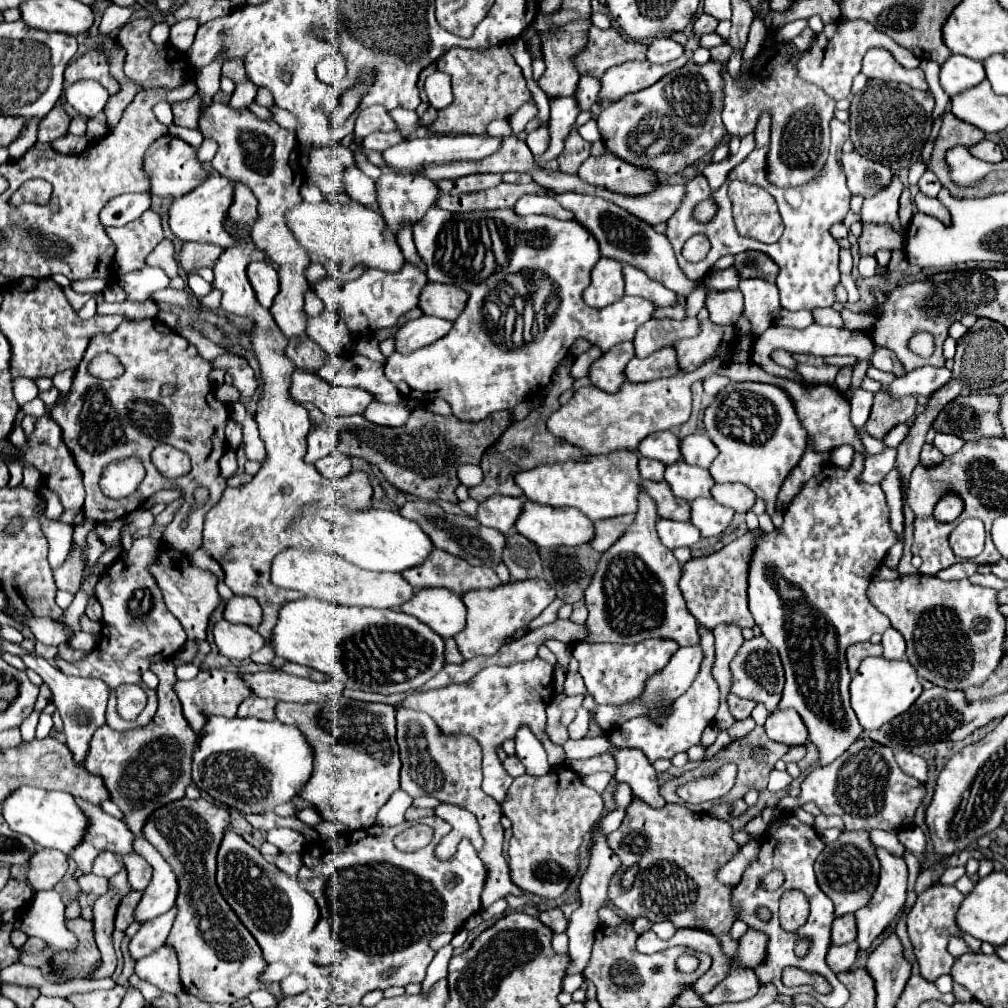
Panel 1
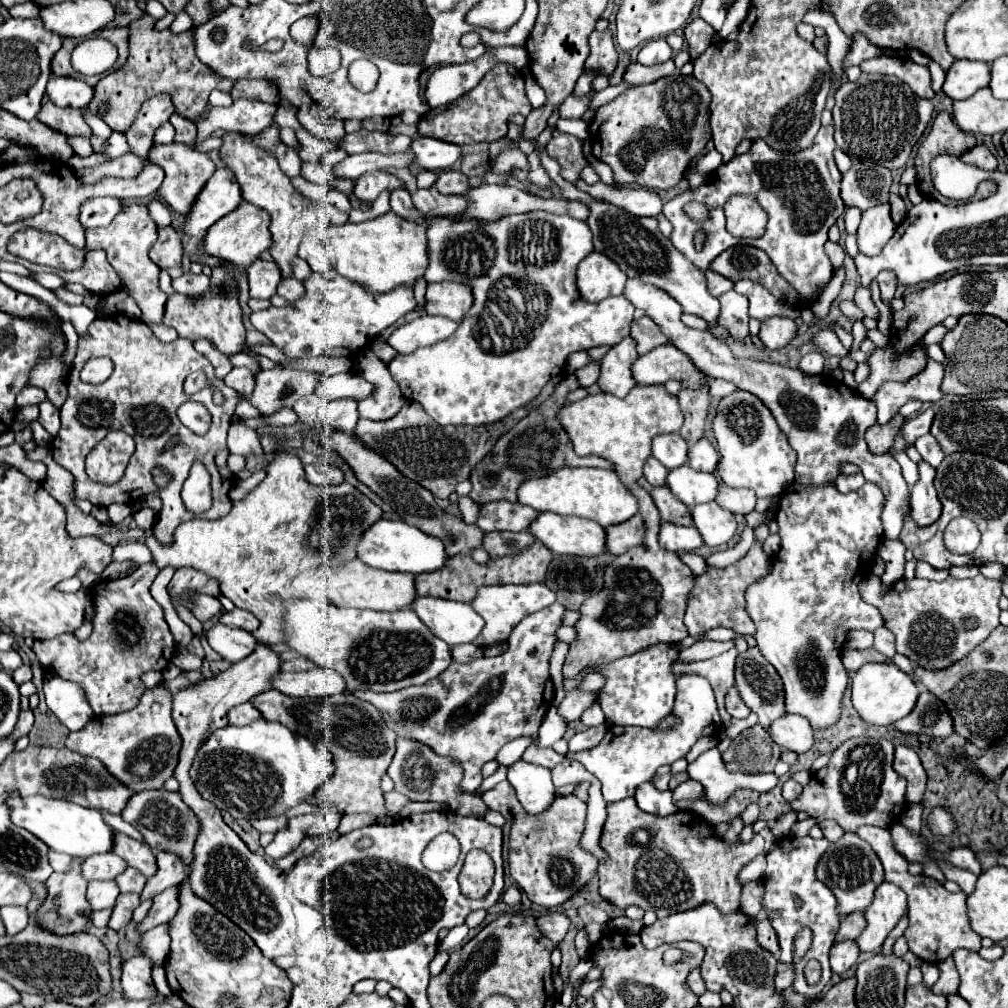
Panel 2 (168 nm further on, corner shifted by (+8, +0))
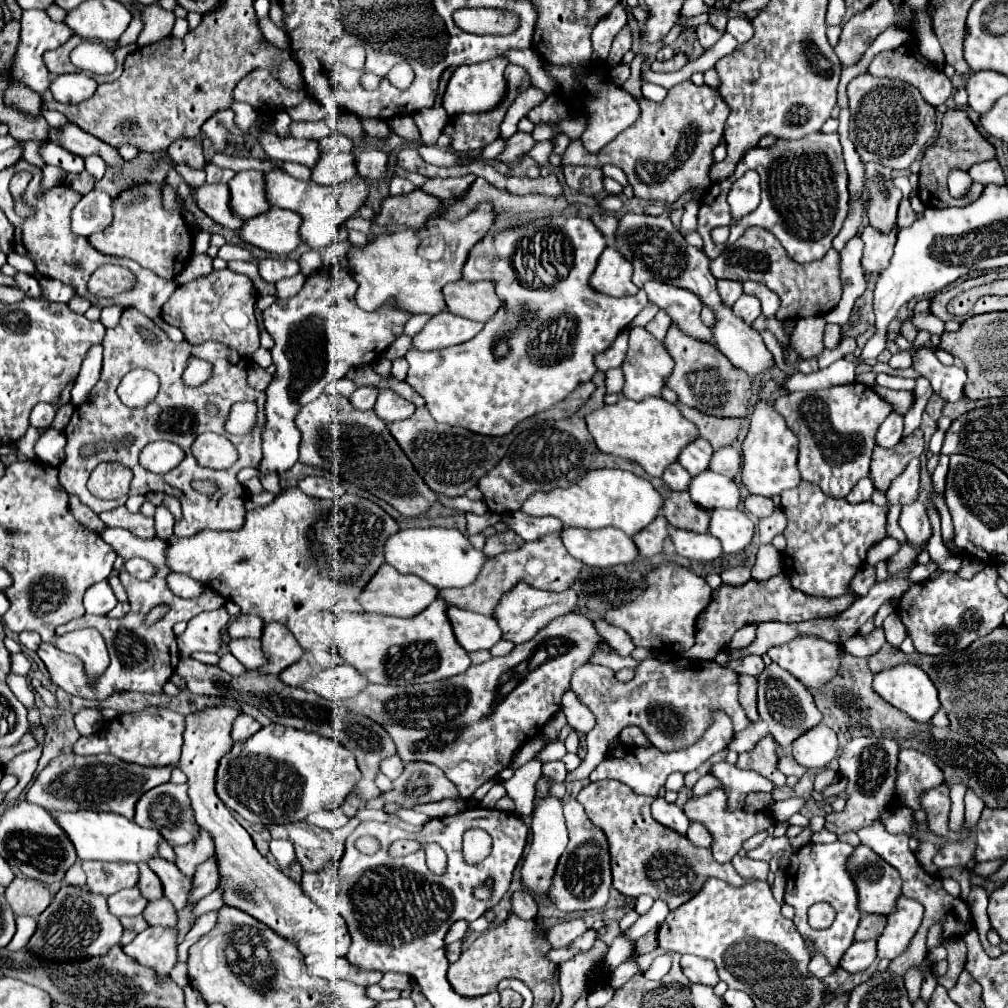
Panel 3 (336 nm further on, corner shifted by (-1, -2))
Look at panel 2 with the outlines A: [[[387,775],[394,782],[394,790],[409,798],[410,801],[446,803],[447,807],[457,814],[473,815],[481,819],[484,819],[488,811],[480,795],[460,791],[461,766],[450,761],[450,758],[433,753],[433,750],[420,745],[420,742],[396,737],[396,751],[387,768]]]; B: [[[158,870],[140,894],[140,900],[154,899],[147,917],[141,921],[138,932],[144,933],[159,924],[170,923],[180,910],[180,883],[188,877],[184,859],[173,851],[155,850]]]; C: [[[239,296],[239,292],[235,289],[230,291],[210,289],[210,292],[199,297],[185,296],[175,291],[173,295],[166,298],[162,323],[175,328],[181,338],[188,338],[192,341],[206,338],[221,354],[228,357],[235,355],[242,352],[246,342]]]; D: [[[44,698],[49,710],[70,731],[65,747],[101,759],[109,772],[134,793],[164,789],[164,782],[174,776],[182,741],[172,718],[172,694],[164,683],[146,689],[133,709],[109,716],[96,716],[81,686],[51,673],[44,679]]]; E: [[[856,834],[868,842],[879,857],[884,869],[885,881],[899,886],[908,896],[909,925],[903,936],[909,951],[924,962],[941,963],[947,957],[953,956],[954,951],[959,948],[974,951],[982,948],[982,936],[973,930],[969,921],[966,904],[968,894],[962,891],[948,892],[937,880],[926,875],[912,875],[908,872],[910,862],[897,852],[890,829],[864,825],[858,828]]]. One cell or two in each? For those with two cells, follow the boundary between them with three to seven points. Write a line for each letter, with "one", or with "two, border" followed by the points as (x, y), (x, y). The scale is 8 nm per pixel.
A: one
B: two, border (179, 885), (173, 884), (162, 889), (152, 897)
C: one
D: two, border (96, 716), (82, 728), (70, 732)
E: one

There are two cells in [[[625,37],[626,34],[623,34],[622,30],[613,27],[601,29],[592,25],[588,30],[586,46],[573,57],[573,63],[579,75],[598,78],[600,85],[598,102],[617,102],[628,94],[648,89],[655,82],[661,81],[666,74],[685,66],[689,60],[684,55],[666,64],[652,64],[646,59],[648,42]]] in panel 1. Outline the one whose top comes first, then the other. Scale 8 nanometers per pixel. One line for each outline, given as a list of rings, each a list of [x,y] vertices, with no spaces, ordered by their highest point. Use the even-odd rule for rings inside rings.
[[[592,25],[588,30],[586,46],[573,57],[579,75],[600,79],[612,66],[629,61],[644,61],[648,42],[625,37],[622,30],[613,27],[601,29]]]
[[[681,56],[666,64],[652,64],[644,61],[629,61],[612,66],[598,79],[598,102],[617,102],[628,94],[648,89],[649,86],[661,81],[666,74],[682,68],[687,64],[688,57]]]

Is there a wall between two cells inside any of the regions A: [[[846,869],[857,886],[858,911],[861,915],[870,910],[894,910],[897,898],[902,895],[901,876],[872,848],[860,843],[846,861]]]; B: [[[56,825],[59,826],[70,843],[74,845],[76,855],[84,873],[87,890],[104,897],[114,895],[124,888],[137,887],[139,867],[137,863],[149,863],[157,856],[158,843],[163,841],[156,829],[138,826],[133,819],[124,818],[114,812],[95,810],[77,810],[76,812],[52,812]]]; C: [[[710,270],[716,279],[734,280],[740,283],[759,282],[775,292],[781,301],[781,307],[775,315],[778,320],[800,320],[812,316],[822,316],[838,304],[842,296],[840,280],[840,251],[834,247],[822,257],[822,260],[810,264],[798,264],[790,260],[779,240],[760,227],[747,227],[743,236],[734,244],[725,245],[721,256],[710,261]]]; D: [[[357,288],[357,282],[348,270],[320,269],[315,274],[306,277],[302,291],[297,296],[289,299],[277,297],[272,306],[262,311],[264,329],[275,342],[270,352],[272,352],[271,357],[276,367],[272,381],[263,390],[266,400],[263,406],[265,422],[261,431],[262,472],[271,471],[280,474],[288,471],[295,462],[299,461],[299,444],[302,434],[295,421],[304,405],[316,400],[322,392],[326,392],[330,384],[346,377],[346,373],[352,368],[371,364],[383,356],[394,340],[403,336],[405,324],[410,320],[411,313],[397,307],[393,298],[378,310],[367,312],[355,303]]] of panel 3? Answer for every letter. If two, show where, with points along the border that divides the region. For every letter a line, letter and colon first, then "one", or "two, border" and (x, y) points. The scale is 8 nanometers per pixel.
A: one
B: two, border (81, 861), (124, 860), (136, 863)
C: one
D: one

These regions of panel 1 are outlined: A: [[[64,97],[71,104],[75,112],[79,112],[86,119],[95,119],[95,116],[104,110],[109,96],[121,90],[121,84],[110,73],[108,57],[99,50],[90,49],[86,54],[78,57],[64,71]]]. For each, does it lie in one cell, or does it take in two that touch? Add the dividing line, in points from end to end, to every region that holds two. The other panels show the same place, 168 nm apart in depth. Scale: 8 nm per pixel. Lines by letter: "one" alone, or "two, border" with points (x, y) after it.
A: two, border (65, 86), (74, 81), (93, 79), (110, 95)

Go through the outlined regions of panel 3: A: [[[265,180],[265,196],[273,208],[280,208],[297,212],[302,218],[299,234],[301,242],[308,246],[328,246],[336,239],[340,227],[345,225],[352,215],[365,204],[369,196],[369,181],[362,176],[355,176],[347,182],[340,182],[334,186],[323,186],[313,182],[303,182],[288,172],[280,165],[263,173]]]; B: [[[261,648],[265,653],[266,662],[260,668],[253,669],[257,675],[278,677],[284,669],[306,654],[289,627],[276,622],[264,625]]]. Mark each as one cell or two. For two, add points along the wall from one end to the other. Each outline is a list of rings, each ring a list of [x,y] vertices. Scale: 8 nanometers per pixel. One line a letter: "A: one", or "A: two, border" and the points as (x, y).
A: one
B: one

